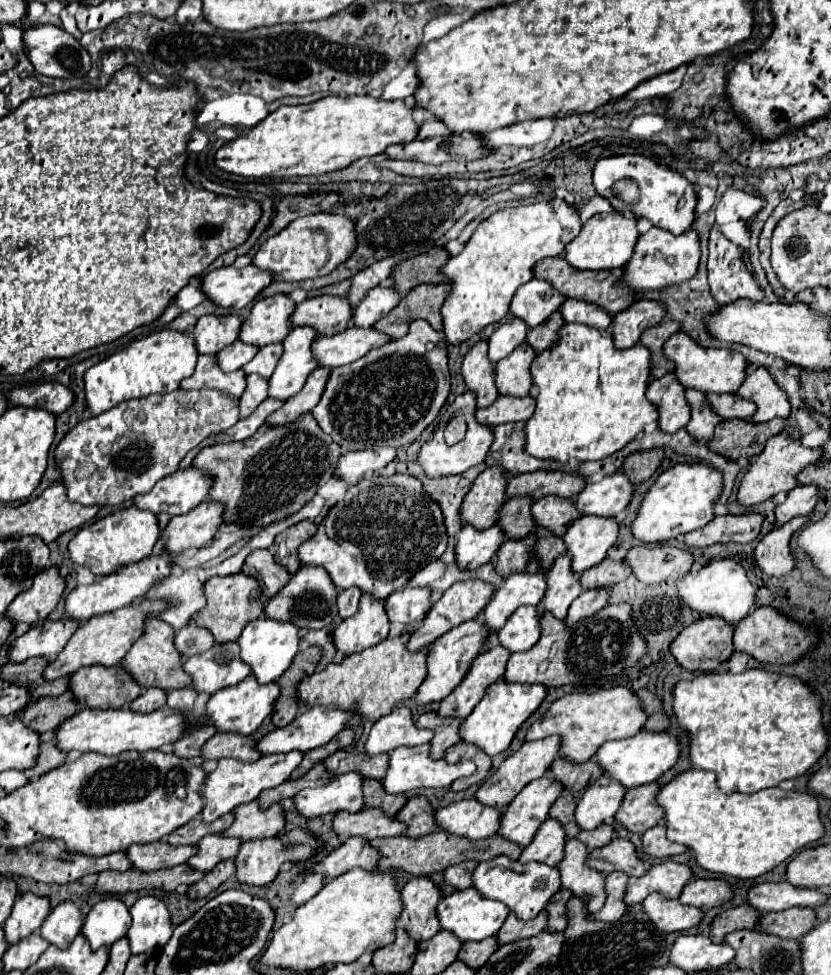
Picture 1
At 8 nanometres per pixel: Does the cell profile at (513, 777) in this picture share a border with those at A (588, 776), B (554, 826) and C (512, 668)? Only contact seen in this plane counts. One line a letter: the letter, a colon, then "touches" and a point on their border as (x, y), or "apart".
A: touches (551, 764)
B: apart
C: apart

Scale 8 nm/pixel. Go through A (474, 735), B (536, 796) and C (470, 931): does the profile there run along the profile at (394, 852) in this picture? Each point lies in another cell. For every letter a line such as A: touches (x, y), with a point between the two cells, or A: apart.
A: apart
B: touches (510, 840)
C: apart

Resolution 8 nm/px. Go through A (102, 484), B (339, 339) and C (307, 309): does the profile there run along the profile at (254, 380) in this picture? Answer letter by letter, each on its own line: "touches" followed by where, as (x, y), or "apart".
A: touches (238, 408)
B: apart
C: apart

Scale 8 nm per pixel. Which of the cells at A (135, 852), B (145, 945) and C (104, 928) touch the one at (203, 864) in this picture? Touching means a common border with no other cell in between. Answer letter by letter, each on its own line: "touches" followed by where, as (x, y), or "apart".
A: touches (194, 854)
B: apart
C: apart

